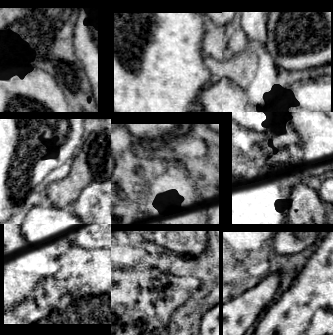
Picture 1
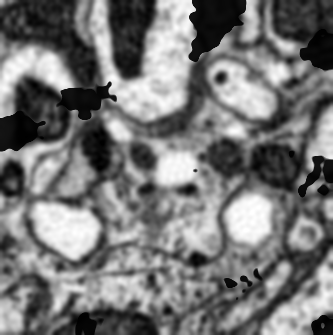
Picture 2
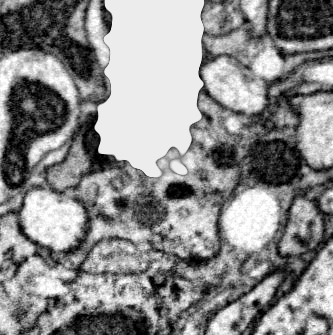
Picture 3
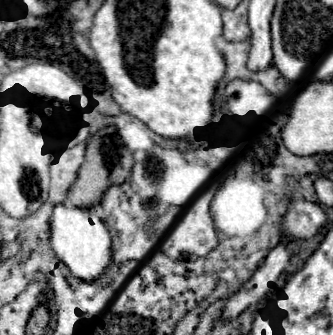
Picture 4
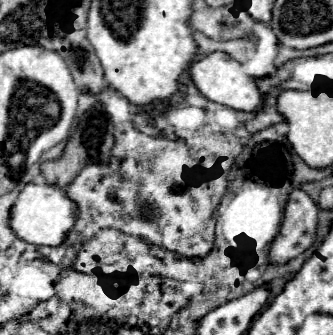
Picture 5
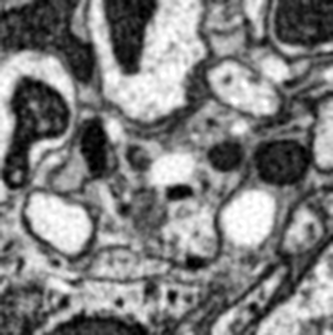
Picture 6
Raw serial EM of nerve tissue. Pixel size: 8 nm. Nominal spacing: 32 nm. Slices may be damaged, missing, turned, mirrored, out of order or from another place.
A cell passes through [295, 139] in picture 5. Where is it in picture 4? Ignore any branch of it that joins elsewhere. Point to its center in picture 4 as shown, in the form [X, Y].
[323, 110]

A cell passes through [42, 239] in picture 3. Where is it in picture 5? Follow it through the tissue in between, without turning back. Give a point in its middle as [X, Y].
[43, 215]

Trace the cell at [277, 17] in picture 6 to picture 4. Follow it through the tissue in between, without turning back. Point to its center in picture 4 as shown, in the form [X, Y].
[324, 25]

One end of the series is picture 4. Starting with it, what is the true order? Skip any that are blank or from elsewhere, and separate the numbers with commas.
4, 2, 6, 3, 1, 5

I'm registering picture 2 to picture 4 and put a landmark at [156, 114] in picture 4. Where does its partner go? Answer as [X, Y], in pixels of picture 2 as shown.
[138, 107]

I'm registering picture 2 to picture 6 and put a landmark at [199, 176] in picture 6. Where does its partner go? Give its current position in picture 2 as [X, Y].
[202, 174]

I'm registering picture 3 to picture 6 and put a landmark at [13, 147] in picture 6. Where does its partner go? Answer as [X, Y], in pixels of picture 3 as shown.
[11, 146]

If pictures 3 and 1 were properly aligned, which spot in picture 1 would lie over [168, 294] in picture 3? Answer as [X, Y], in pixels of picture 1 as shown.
[163, 290]

